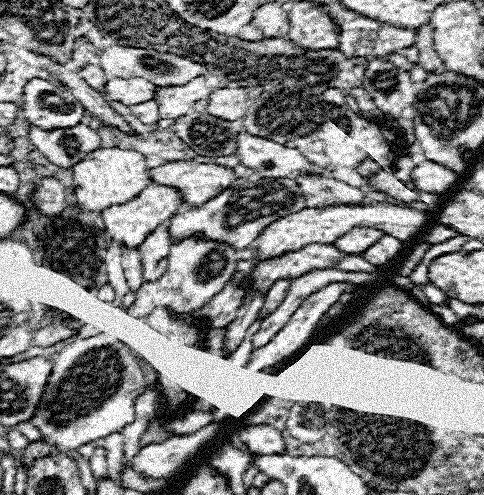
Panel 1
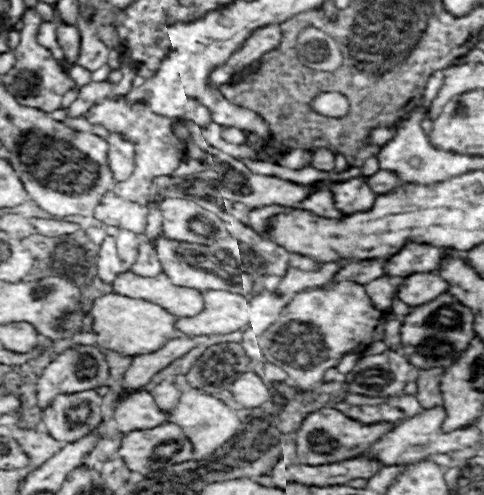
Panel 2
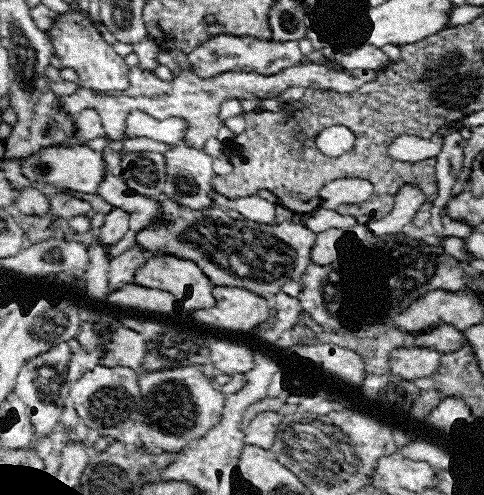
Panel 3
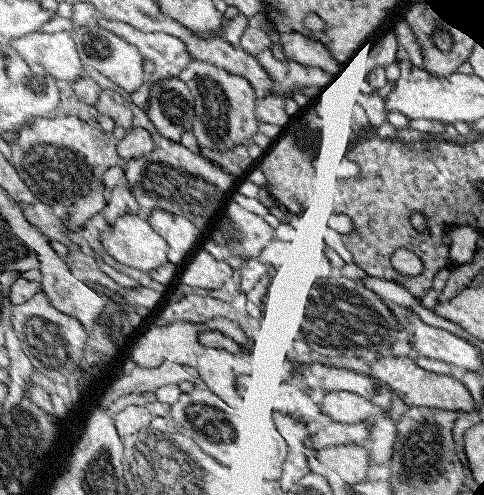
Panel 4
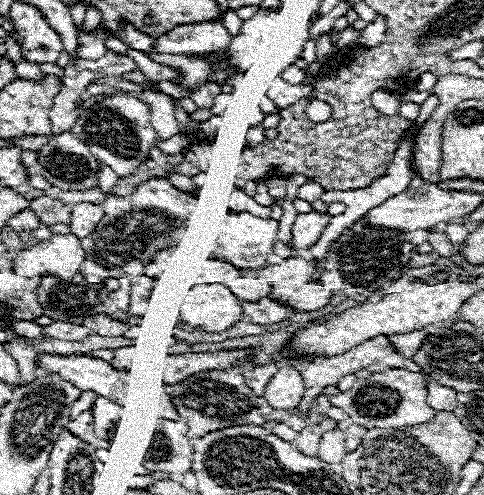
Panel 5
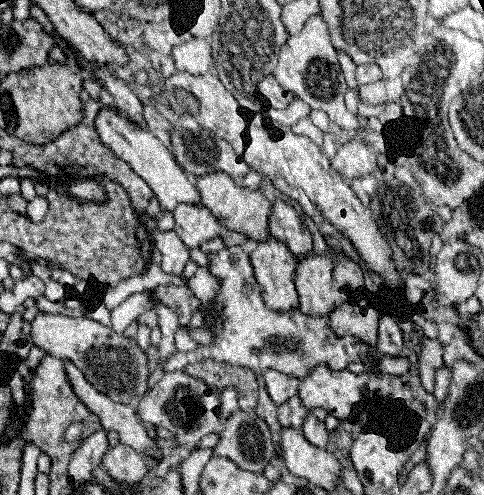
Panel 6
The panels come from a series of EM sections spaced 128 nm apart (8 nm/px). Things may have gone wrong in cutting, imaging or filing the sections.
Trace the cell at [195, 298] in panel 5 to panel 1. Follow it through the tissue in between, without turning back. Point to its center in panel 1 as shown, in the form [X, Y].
[109, 174]

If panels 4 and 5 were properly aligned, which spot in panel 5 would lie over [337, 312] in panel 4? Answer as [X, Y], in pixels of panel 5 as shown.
[370, 246]

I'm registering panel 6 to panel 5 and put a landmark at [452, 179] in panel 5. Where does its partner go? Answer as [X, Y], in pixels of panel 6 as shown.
[78, 108]

